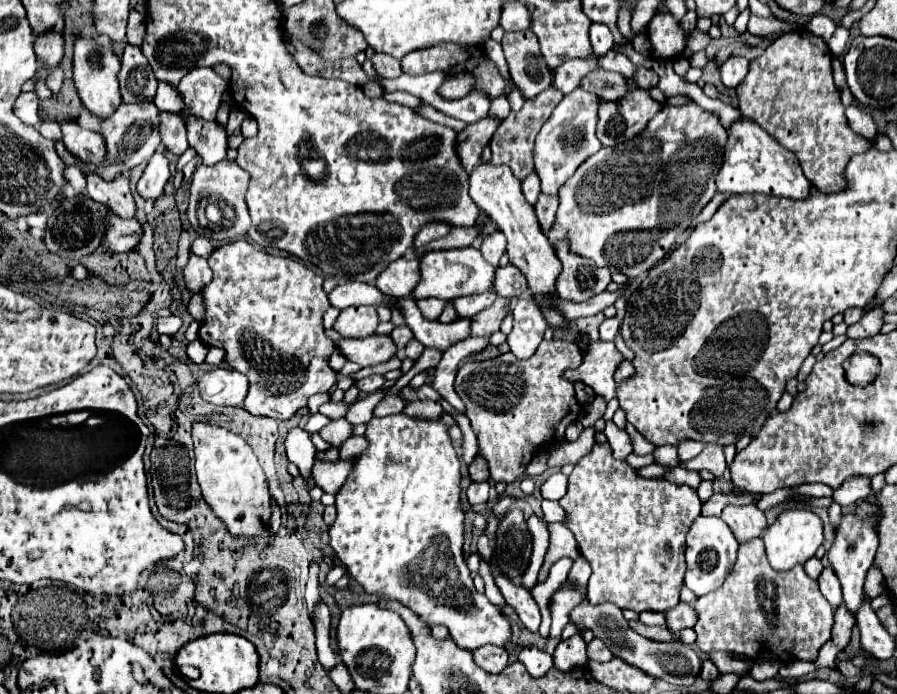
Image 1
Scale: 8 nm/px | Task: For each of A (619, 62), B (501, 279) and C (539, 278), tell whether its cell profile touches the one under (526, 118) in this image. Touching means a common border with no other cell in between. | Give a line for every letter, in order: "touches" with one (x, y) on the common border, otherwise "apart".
A: apart
B: apart
C: touches (509, 168)

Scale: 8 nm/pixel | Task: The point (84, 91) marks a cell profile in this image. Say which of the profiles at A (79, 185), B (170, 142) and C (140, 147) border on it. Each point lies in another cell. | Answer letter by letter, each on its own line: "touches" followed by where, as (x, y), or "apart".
A: apart
B: apart
C: touches (113, 112)

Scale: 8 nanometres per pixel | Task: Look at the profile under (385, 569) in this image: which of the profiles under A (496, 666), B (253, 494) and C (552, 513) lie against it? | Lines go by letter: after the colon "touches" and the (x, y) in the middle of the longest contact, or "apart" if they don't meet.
A: touches (489, 644)
B: apart
C: apart

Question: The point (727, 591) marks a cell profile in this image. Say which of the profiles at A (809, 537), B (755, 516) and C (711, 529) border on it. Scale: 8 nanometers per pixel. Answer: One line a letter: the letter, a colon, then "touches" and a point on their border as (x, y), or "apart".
A: touches (769, 561)
B: touches (750, 540)
C: touches (725, 577)

